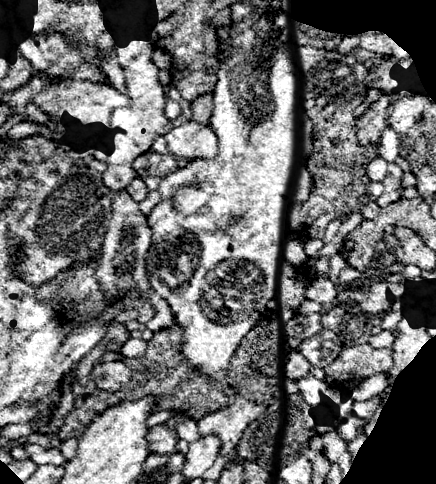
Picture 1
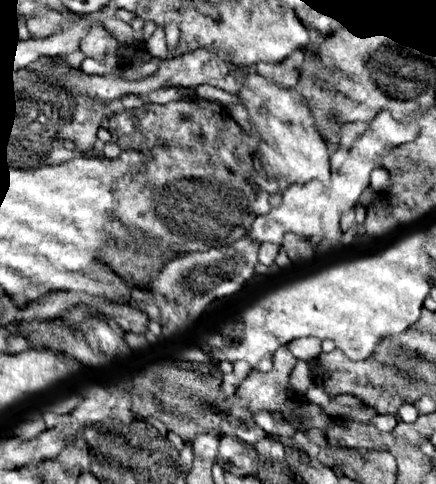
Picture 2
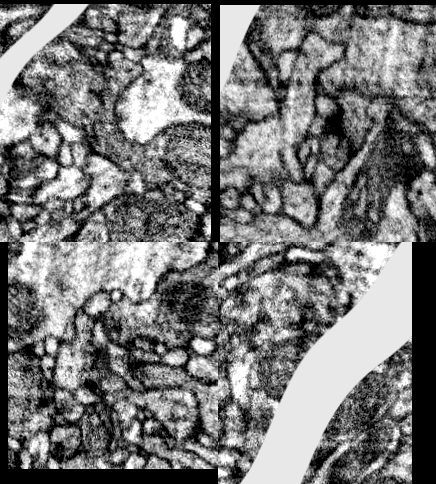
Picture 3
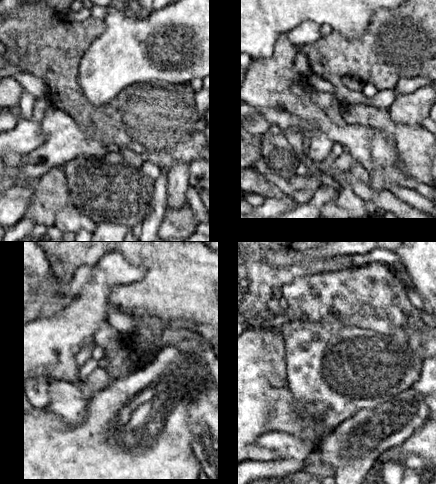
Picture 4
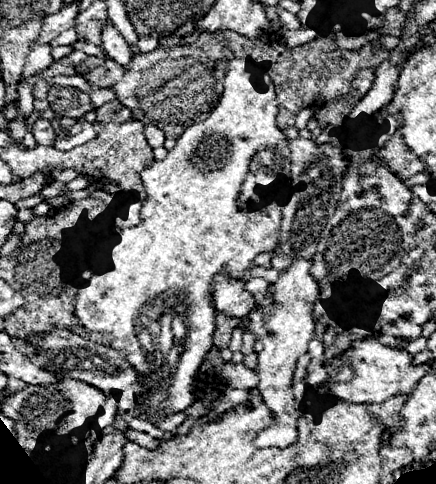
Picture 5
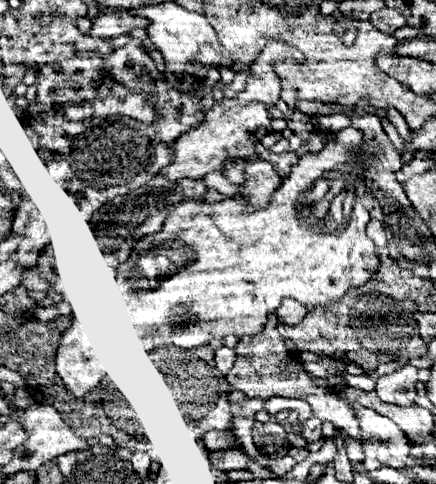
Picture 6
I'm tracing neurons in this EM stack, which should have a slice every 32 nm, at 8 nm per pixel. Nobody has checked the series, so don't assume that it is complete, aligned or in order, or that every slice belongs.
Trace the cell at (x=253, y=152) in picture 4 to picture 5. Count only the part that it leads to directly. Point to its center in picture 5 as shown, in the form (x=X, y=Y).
(x=108, y=73)

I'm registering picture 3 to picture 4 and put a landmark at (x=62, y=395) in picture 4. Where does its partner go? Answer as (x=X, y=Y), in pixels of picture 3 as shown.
(x=291, y=198)

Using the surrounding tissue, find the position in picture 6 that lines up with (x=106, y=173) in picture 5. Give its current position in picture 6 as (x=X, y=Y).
(x=284, y=358)

